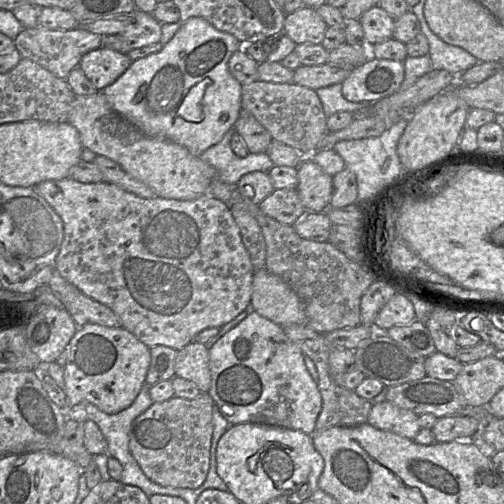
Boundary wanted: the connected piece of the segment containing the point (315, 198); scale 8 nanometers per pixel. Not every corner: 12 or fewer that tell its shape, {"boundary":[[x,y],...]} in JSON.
{"boundary":[[311,158],[297,167],[296,191],[307,212],[323,212],[333,176]]}

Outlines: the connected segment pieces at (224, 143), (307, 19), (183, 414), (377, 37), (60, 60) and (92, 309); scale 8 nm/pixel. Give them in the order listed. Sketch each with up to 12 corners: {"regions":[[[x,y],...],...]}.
{"regions":[[[234,129],[199,157],[218,179],[235,186],[245,174],[268,172],[267,153],[238,157],[231,148]],[[316,8],[286,14],[283,33],[296,45],[321,44],[328,25]],[[174,396],[132,423],[129,450],[161,486],[206,480],[214,400]],[[379,5],[359,21],[366,46],[393,37],[395,20]],[[24,28],[22,58],[66,79],[102,36],[82,28]],[[57,269],[48,285],[78,327],[120,327],[109,307]]]}

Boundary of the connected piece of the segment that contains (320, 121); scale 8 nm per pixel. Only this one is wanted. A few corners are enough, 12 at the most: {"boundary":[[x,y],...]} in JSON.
{"boundary":[[242,85],[241,107],[303,156],[328,132],[316,92]]}

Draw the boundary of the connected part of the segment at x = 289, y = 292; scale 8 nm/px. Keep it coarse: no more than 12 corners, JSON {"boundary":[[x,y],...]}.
{"boundary":[[266,268],[250,307],[280,326],[306,324],[300,298]]}

